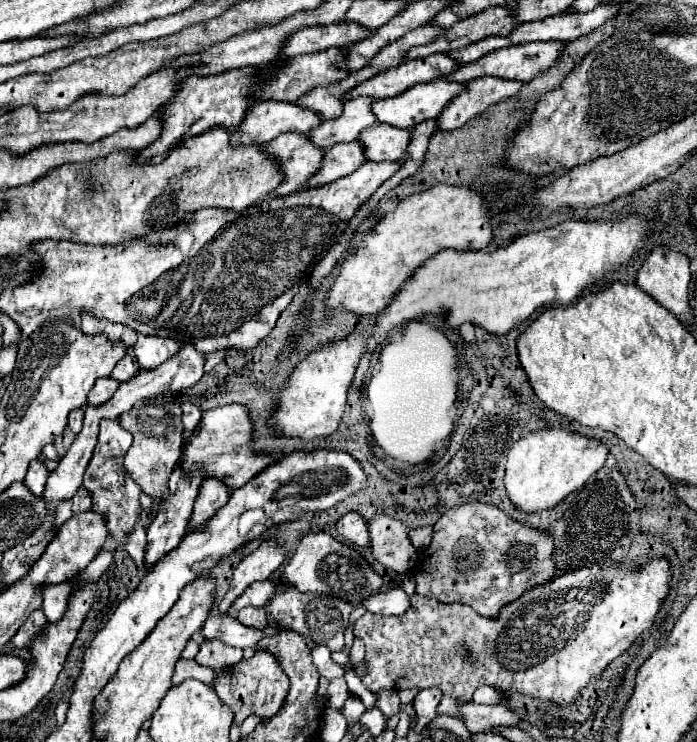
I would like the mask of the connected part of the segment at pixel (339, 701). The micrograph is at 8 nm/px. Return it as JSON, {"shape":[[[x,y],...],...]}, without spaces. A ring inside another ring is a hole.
{"shape":[[[331,680],[329,688],[327,688],[327,706],[329,708],[343,708],[345,700],[349,698],[349,688],[347,688],[347,682],[345,680]]]}

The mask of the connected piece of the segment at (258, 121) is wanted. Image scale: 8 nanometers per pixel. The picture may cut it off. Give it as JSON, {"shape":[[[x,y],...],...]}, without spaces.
{"shape":[[[253,102],[243,124],[233,134],[233,144],[265,144],[283,132],[309,132],[321,126],[321,118],[313,110],[305,110],[293,102]]]}

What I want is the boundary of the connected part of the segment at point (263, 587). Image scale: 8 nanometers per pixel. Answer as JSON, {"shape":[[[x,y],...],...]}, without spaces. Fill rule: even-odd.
{"shape":[[[265,580],[265,582],[255,582],[253,586],[249,586],[235,602],[233,602],[233,608],[227,610],[229,616],[237,618],[237,612],[245,606],[265,606],[267,600],[273,596],[275,592],[275,584],[271,580]]]}

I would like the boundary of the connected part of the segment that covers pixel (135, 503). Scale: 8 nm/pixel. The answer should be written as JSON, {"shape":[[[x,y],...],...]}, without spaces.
{"shape":[[[101,420],[99,440],[83,478],[83,486],[93,496],[93,510],[107,516],[109,522],[107,528],[119,550],[125,550],[125,542],[133,532],[133,522],[137,522],[137,518],[141,516],[141,502],[139,502],[141,488],[137,486],[137,482],[133,482],[133,478],[129,478],[129,474],[125,474],[123,468],[123,460],[129,446],[131,446],[131,434],[123,430],[117,420]]]}

